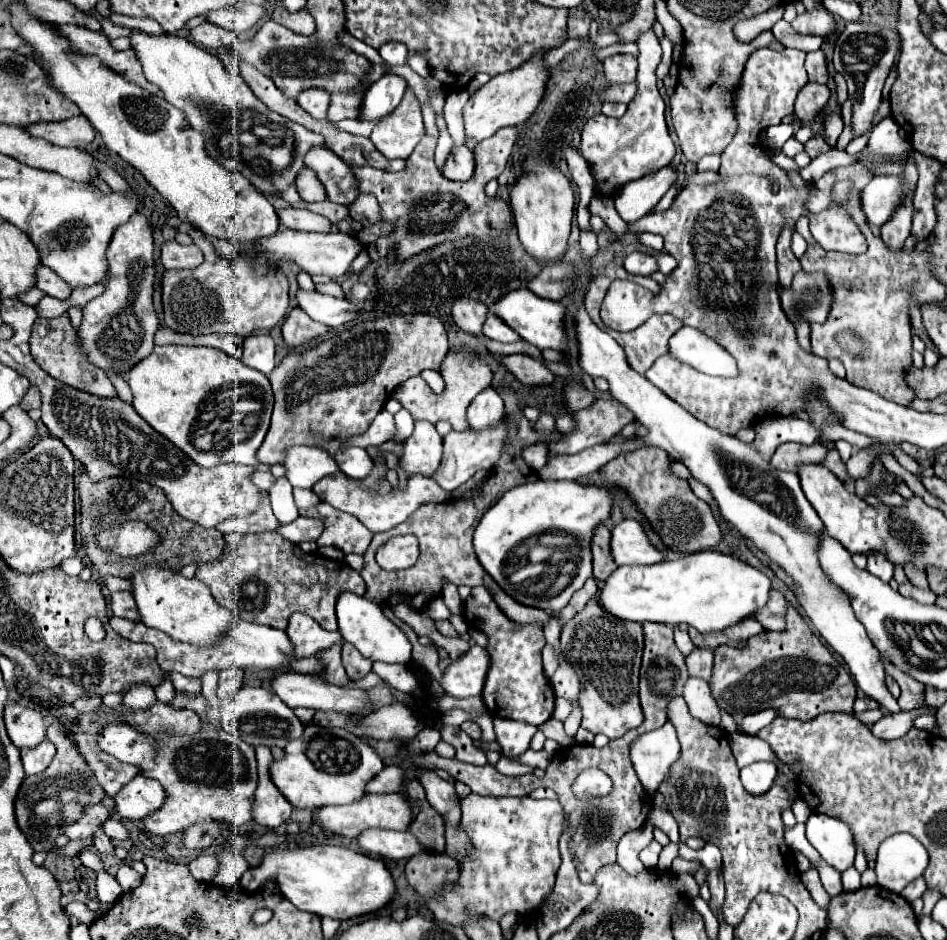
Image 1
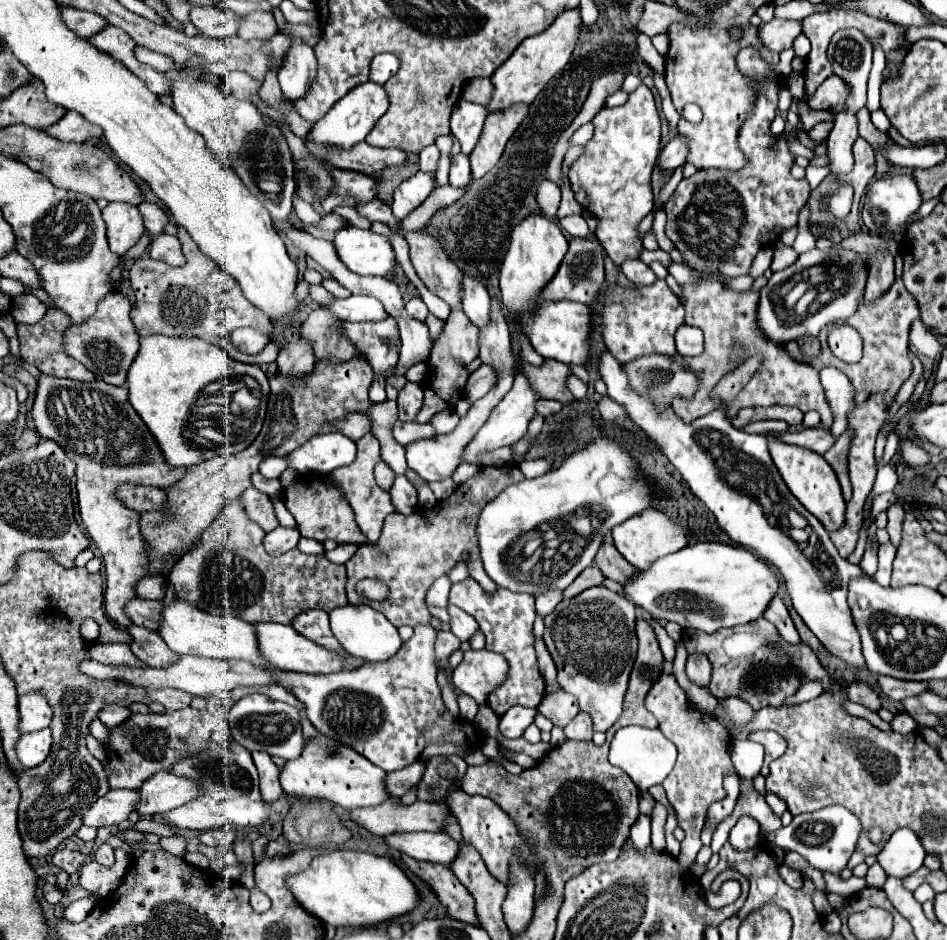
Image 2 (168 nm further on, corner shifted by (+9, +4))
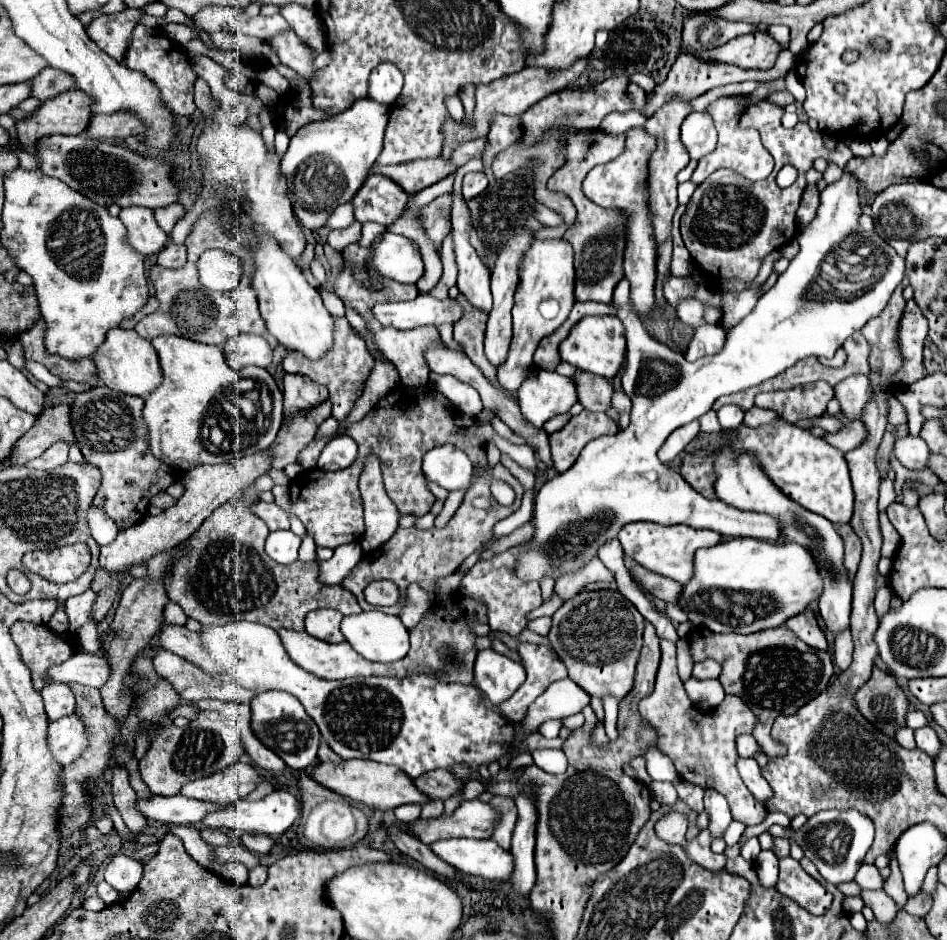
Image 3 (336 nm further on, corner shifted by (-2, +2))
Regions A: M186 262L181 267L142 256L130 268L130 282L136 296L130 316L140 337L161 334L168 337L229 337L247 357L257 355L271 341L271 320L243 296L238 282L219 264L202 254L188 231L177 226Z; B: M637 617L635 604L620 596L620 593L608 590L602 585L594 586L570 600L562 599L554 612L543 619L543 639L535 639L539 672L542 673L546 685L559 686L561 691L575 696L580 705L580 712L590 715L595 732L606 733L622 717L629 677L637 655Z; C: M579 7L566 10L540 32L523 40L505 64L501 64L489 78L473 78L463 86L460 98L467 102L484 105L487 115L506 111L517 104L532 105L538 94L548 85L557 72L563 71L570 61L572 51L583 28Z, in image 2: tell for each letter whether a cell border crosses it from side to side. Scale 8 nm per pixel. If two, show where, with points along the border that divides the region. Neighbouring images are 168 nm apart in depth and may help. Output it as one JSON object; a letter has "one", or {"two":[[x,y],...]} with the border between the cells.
{"A":{"two":[[269,336],[253,327],[242,326],[237,327],[229,337]]},"B":{"two":[[543,639],[542,641],[556,669],[558,685]]},"C":{"two":[[489,78],[492,91],[488,103],[484,105]]}}

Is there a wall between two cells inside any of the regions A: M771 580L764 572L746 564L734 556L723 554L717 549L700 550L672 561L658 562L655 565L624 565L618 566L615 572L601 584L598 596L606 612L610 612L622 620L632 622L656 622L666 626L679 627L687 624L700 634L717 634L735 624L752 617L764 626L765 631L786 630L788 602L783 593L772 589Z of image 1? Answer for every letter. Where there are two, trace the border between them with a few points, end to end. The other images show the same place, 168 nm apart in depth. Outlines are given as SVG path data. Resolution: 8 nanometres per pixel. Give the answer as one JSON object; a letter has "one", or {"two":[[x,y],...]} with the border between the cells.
{"A":{"two":[[772,589],[769,592],[766,603],[754,616]]}}

